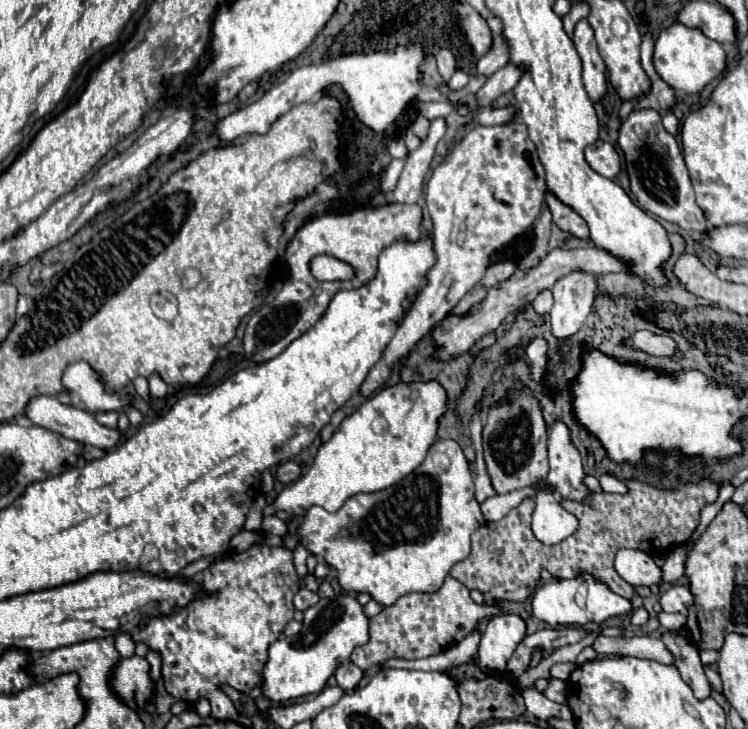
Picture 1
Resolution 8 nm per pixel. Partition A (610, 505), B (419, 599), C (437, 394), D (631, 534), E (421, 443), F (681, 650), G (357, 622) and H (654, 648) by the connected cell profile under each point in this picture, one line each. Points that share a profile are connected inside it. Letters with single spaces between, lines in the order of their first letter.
A D
B
C E
F
G
H

